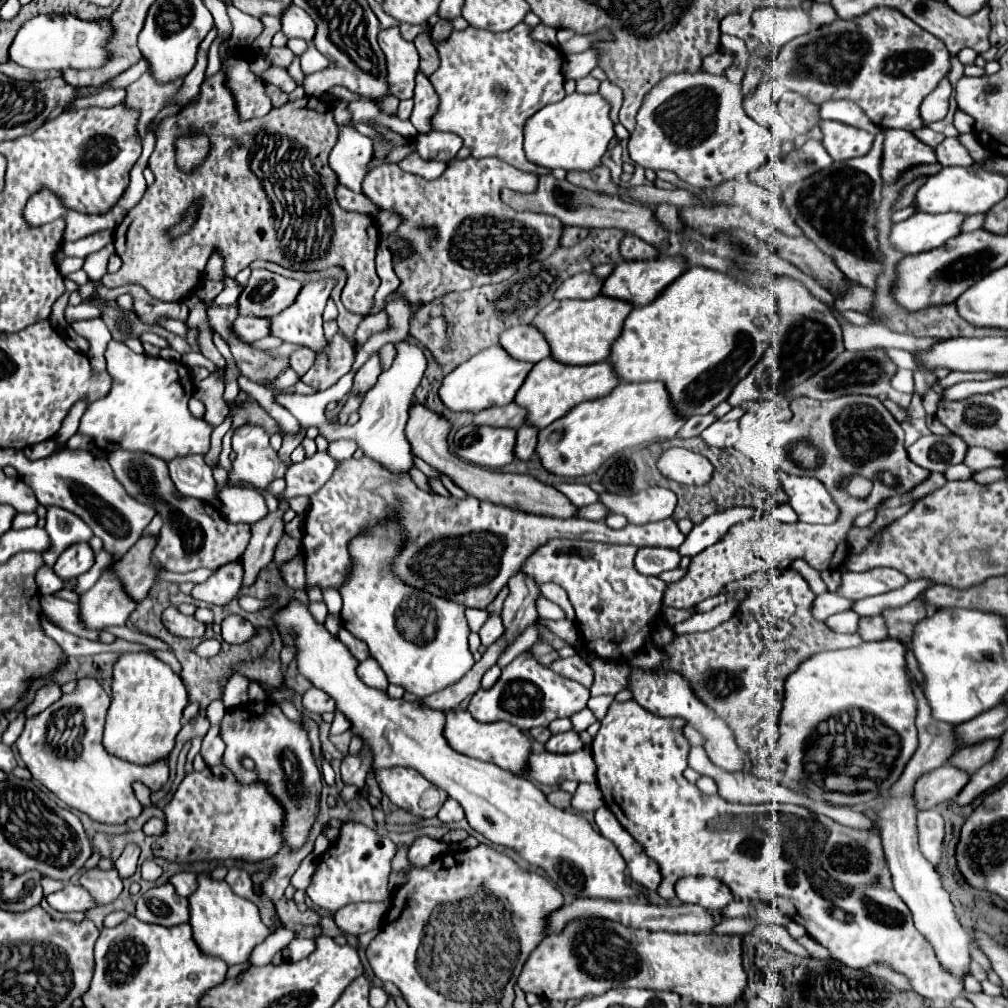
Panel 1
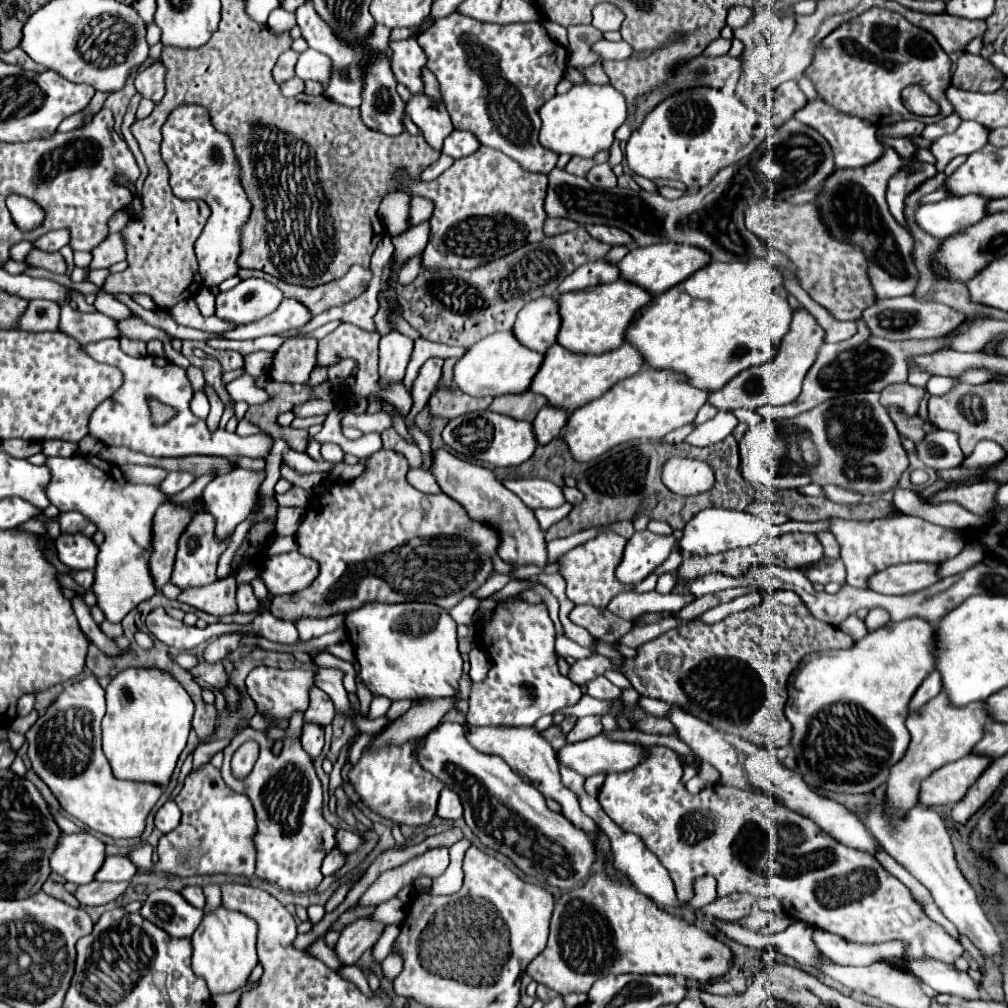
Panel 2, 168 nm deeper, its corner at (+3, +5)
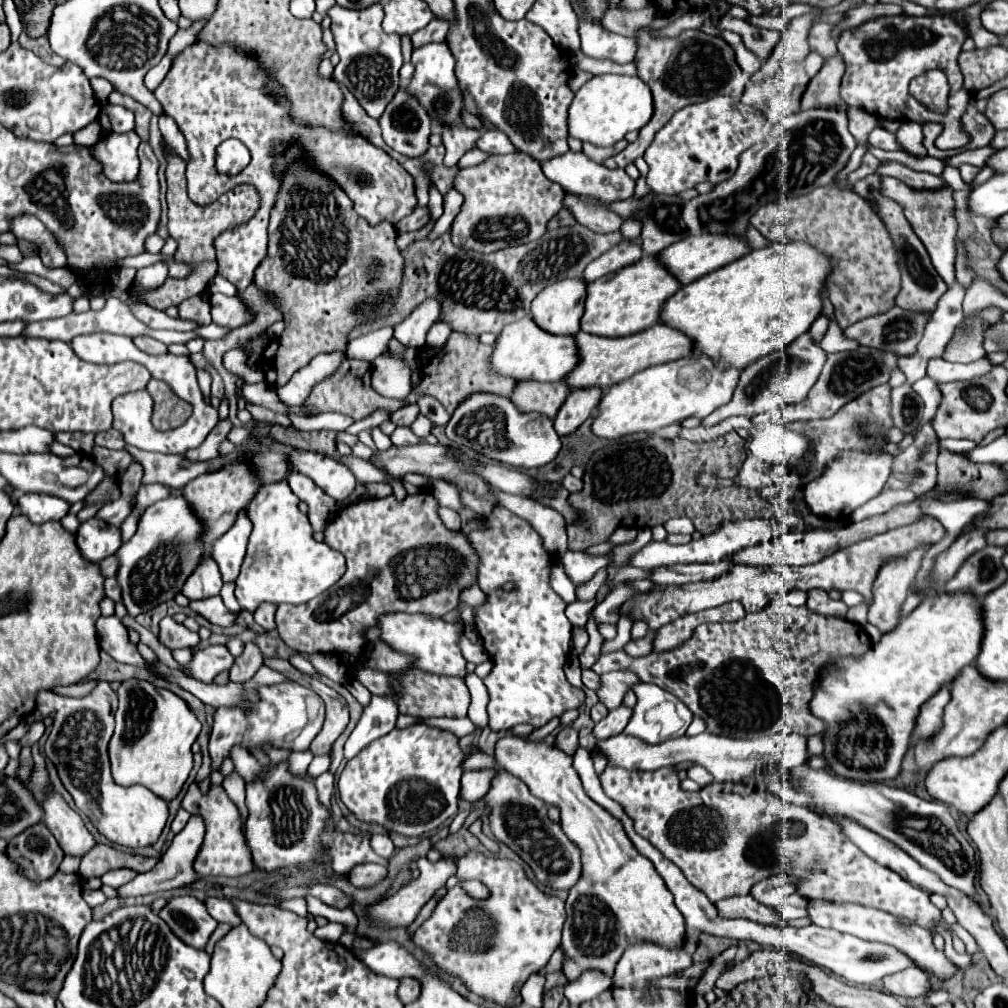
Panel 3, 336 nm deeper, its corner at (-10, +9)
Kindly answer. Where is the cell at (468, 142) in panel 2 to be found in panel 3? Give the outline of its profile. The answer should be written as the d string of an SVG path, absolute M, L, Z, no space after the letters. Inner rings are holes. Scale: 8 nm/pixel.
M486 130L478 142L476 148L480 148L486 154L508 154L508 152L518 152L510 140L506 138L506 134L502 134L500 130Z

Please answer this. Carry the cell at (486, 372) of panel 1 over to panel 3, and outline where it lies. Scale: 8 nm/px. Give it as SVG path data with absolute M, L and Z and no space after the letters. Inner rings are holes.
M530 316L506 326L494 346L490 356L490 368L496 374L506 378L514 378L516 382L522 380L538 380L538 382L558 382L562 380L574 366L578 364L576 342L572 336L554 336L540 330Z

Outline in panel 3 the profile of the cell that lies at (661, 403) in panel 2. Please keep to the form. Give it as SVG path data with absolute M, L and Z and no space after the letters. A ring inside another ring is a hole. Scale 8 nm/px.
M686 356L674 362L650 366L630 380L610 386L600 404L600 414L592 422L592 432L598 438L616 440L636 432L656 432L664 426L684 422L690 416L706 418L722 404L730 402L740 372L736 368L718 370L708 356Z

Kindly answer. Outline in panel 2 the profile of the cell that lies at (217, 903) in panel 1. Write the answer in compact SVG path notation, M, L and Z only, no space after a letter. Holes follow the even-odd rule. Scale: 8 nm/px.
M217 908L213 914L207 914L193 934L193 972L207 982L207 990L211 996L229 994L247 986L251 970L257 966L257 950L255 936L257 924L245 914L229 912L225 908Z

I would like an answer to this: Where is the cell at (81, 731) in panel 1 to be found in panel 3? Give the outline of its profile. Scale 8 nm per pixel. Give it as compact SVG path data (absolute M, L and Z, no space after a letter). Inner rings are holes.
M104 680L82 698L58 696L50 690L38 694L38 708L54 710L54 724L44 744L44 756L56 766L64 788L72 794L76 808L86 814L92 824L108 840L138 848L154 844L168 820L168 802L158 798L144 786L116 786L110 774L108 742L114 732L114 704L118 702L116 692Z

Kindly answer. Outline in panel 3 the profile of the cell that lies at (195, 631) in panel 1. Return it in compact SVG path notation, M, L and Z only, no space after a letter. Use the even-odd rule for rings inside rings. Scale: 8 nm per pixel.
M172 616L162 618L158 640L160 640L162 644L166 644L170 650L176 650L176 648L196 648L196 646L200 644L198 632L188 630L184 624L176 622Z

